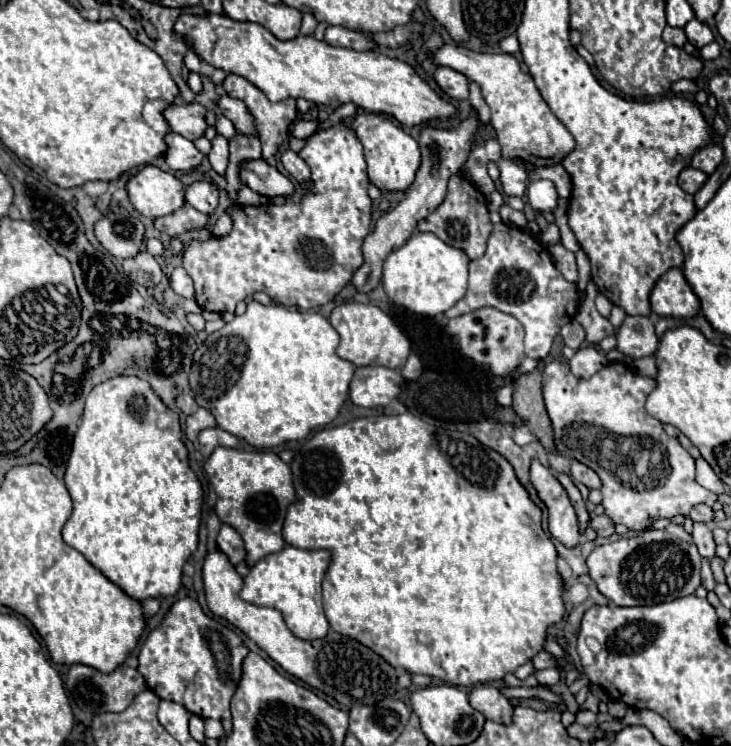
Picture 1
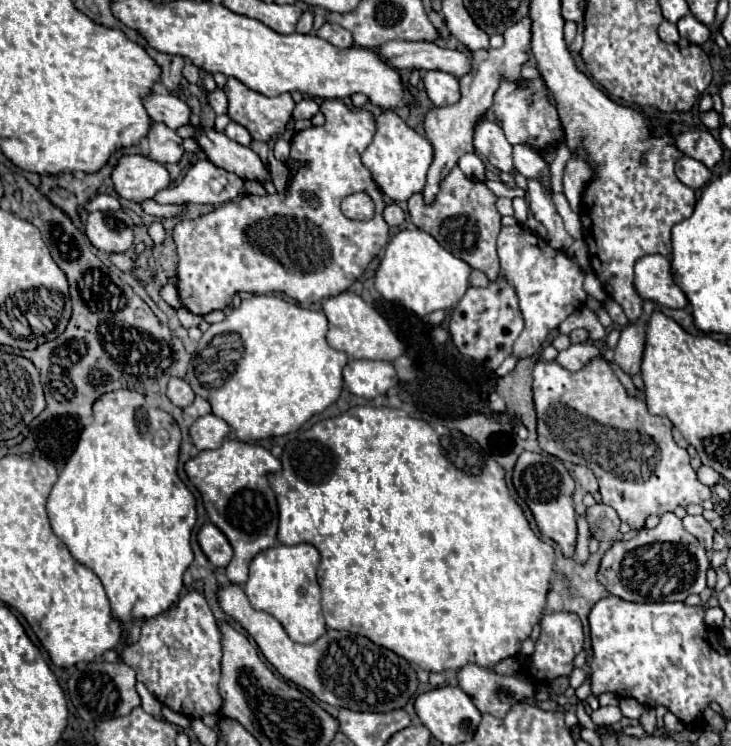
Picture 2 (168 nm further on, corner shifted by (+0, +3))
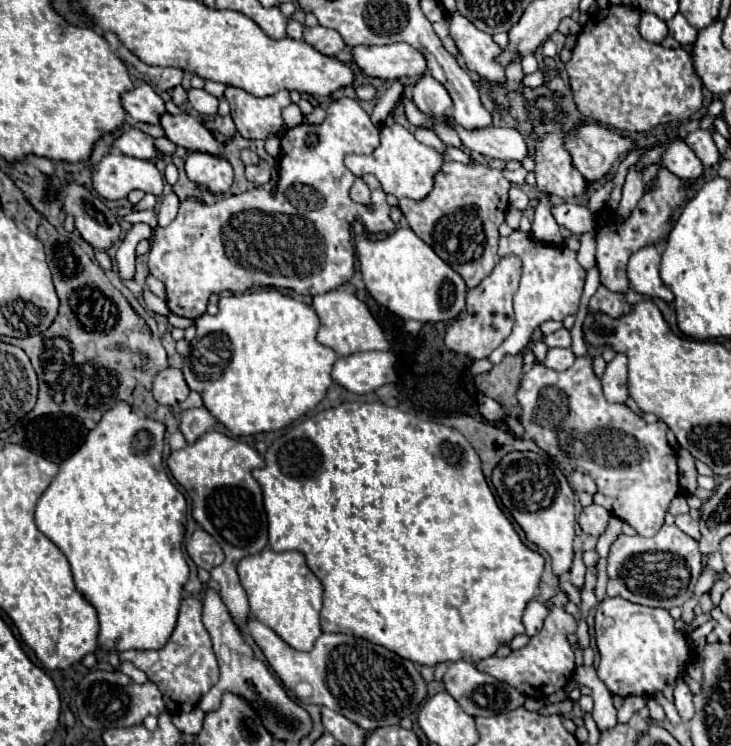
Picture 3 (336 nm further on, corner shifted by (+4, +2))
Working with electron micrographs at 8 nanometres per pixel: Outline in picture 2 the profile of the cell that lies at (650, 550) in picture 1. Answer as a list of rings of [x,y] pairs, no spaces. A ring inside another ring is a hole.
[[[669,512],[655,528],[641,530],[631,540],[617,540],[605,552],[599,568],[599,582],[629,602],[683,602],[689,594],[705,590],[709,558],[699,540],[685,532],[681,520]]]

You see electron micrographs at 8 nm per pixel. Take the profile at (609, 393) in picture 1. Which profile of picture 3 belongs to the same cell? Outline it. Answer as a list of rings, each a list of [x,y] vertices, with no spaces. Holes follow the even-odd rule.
[[[577,357],[575,363],[565,371],[547,369],[543,363],[535,363],[521,379],[517,391],[519,405],[523,409],[521,423],[531,441],[535,441],[549,457],[555,459],[567,471],[581,471],[593,477],[599,493],[613,497],[613,513],[629,523],[641,537],[653,537],[669,511],[669,503],[681,493],[679,471],[675,461],[675,451],[667,441],[667,425],[663,421],[645,423],[637,413],[633,413],[623,403],[609,403],[601,389],[601,379],[593,371],[593,357]]]

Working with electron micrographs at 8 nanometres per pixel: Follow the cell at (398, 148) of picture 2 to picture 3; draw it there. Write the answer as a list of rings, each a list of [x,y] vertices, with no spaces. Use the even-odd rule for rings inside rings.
[[[393,123],[393,125],[381,127],[381,143],[371,155],[347,155],[345,165],[353,175],[359,175],[359,177],[365,173],[375,175],[387,195],[395,195],[397,199],[409,197],[417,201],[417,199],[423,199],[433,187],[433,175],[441,169],[443,155],[433,147],[419,143],[415,135],[405,127]]]

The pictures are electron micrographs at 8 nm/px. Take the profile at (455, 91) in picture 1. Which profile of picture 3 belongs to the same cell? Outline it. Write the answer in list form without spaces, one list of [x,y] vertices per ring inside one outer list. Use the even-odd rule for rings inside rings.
[[[429,73],[415,83],[413,103],[427,115],[443,115],[453,105],[447,89]]]

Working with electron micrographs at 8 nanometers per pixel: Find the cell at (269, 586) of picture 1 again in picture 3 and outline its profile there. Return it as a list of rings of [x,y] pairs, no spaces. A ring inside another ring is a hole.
[[[265,547],[261,553],[243,557],[237,565],[243,589],[247,591],[249,611],[255,619],[269,625],[293,649],[309,651],[321,635],[319,609],[321,609],[321,583],[307,567],[301,551],[277,553]]]

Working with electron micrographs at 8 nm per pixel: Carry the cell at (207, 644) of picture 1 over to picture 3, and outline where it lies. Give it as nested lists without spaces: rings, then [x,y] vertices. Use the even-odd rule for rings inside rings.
[[[187,597],[181,601],[181,609],[179,609],[179,619],[177,625],[169,637],[169,641],[165,643],[165,647],[161,649],[149,649],[149,651],[121,651],[119,653],[119,663],[123,661],[131,661],[137,669],[145,671],[149,681],[155,683],[163,695],[165,707],[171,715],[179,715],[179,713],[189,713],[193,711],[195,703],[217,683],[219,679],[219,667],[213,655],[213,647],[211,647],[211,639],[207,629],[201,623],[201,601],[195,597]]]

